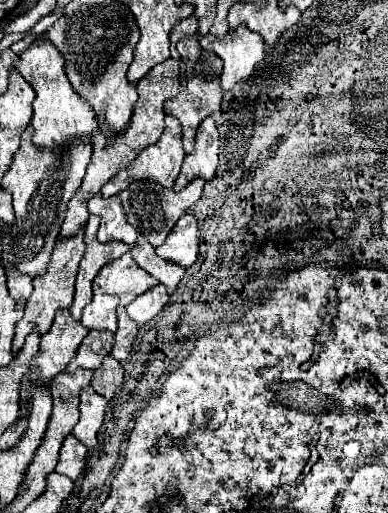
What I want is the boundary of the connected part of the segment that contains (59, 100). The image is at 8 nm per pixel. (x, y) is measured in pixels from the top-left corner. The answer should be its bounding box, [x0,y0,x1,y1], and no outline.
[16,35,98,149]

